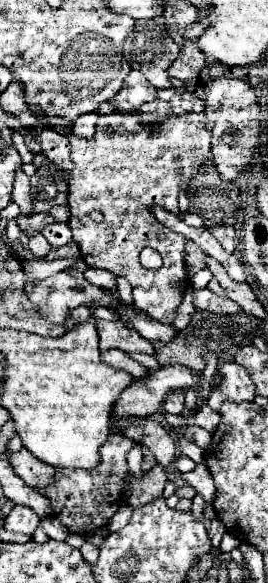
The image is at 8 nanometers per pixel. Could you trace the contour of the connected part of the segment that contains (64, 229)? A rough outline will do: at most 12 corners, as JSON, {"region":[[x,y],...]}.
{"region":[[48,224],[42,234],[52,250],[72,240],[70,226]]}

